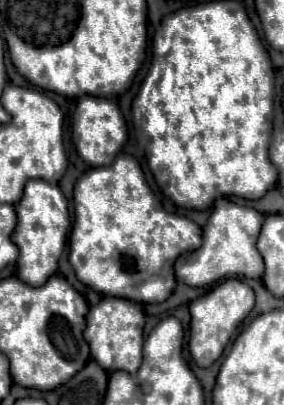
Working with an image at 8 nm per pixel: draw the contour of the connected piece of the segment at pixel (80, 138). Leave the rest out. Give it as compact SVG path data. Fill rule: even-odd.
M87 96L77 102L73 112L73 142L79 156L89 166L109 166L109 162L113 162L113 158L121 151L127 136L125 120L114 100Z

